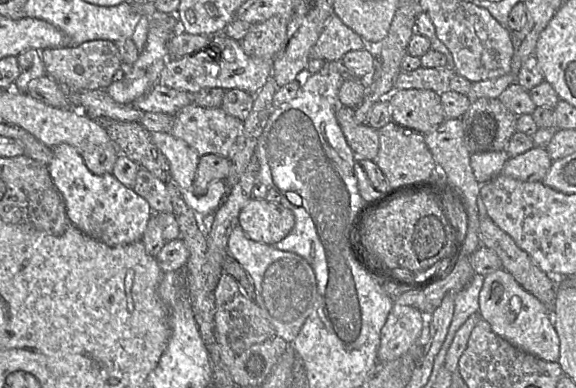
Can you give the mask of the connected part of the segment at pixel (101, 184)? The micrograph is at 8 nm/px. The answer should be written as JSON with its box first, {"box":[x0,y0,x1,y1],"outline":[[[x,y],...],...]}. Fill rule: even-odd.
{"box":[48,143,152,247],"outline":[[[67,143],[53,148],[53,158],[48,168],[64,199],[67,217],[77,229],[111,247],[141,240],[152,216],[152,209],[132,188],[123,185],[112,173],[92,173],[86,167],[80,151]]]}

